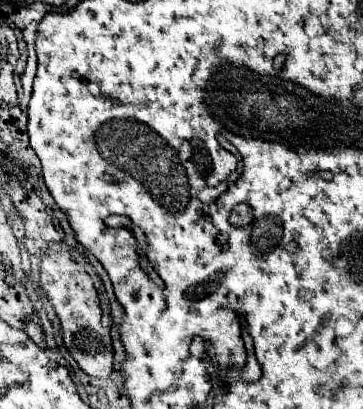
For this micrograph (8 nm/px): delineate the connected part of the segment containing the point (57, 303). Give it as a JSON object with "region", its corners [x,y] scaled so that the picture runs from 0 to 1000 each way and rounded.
{"region":[[[143,614],[110,628],[110,702],[165,780],[171,834],[220,902],[248,922],[298,922],[309,912],[309,839],[303,814],[292,814],[275,790],[275,736],[248,672],[193,628],[193,619]]]}

